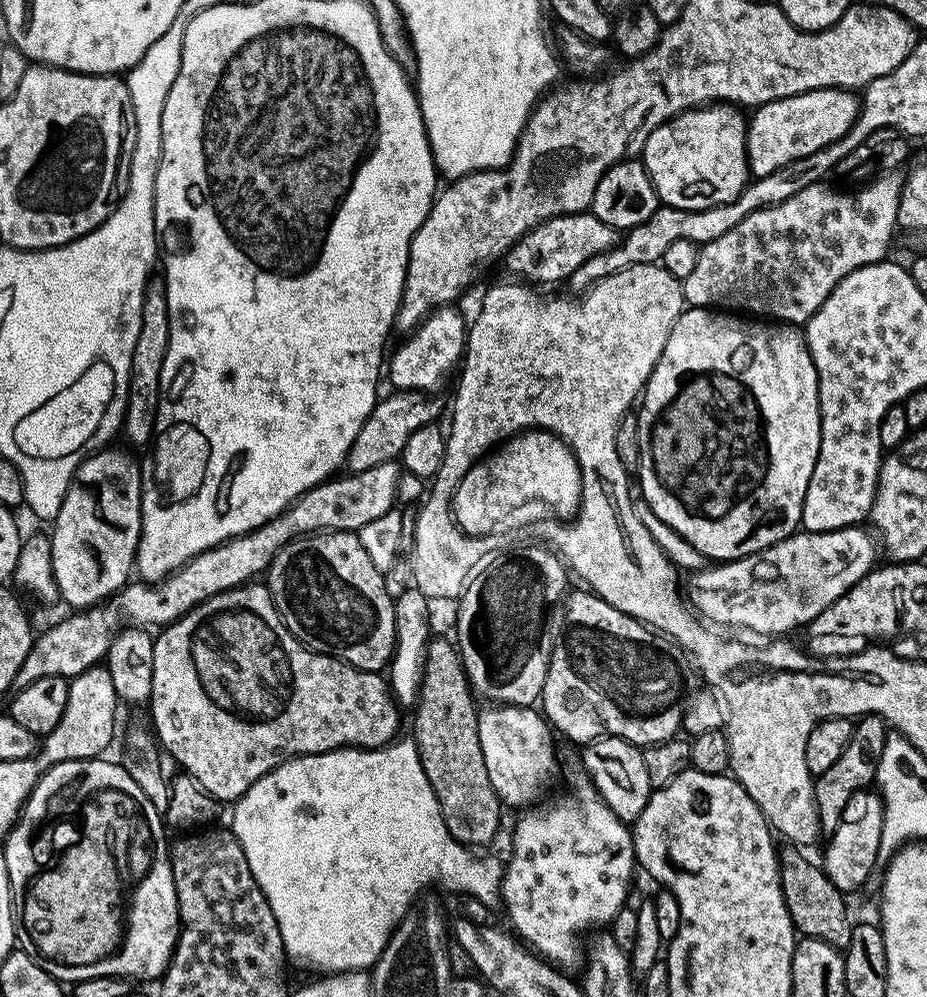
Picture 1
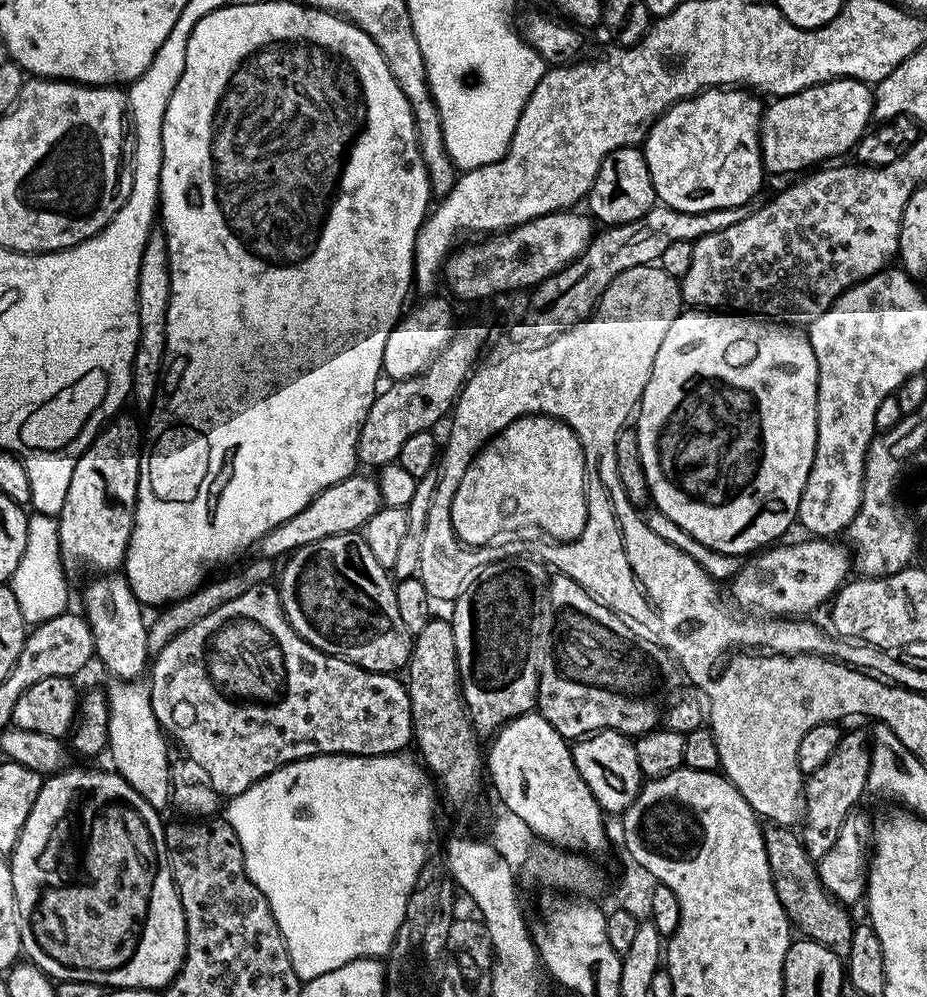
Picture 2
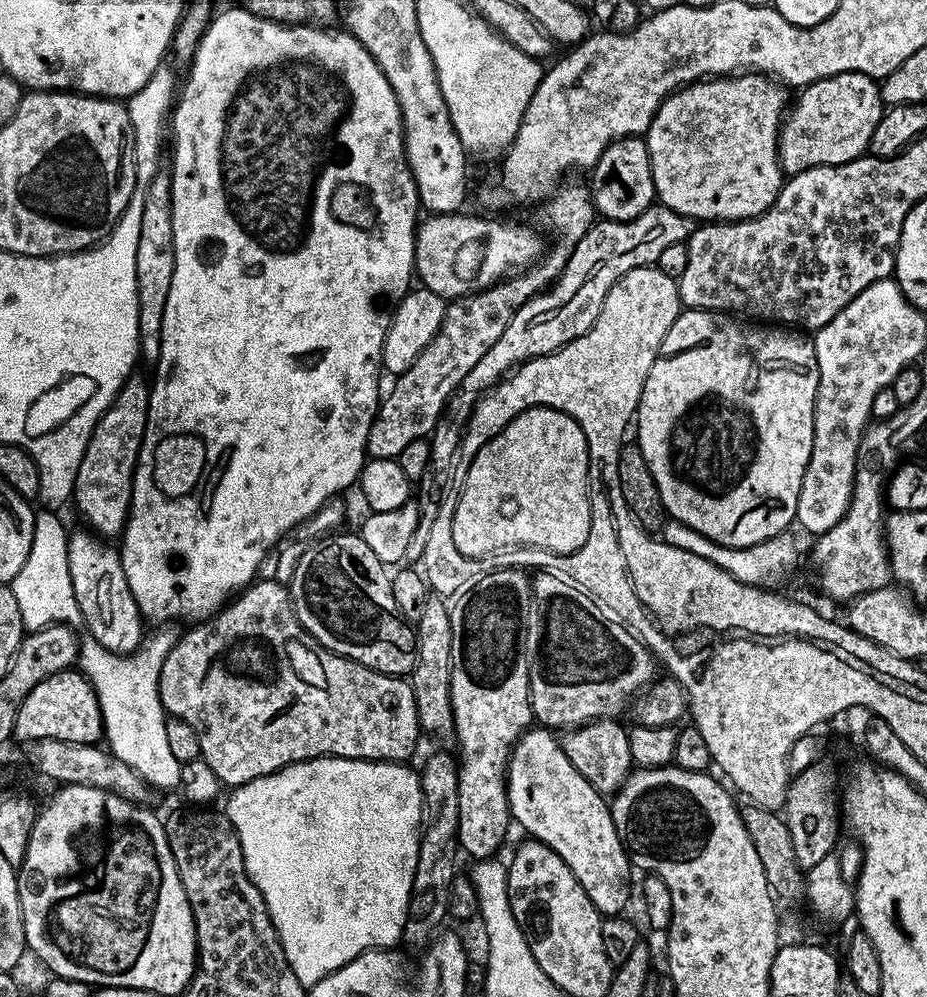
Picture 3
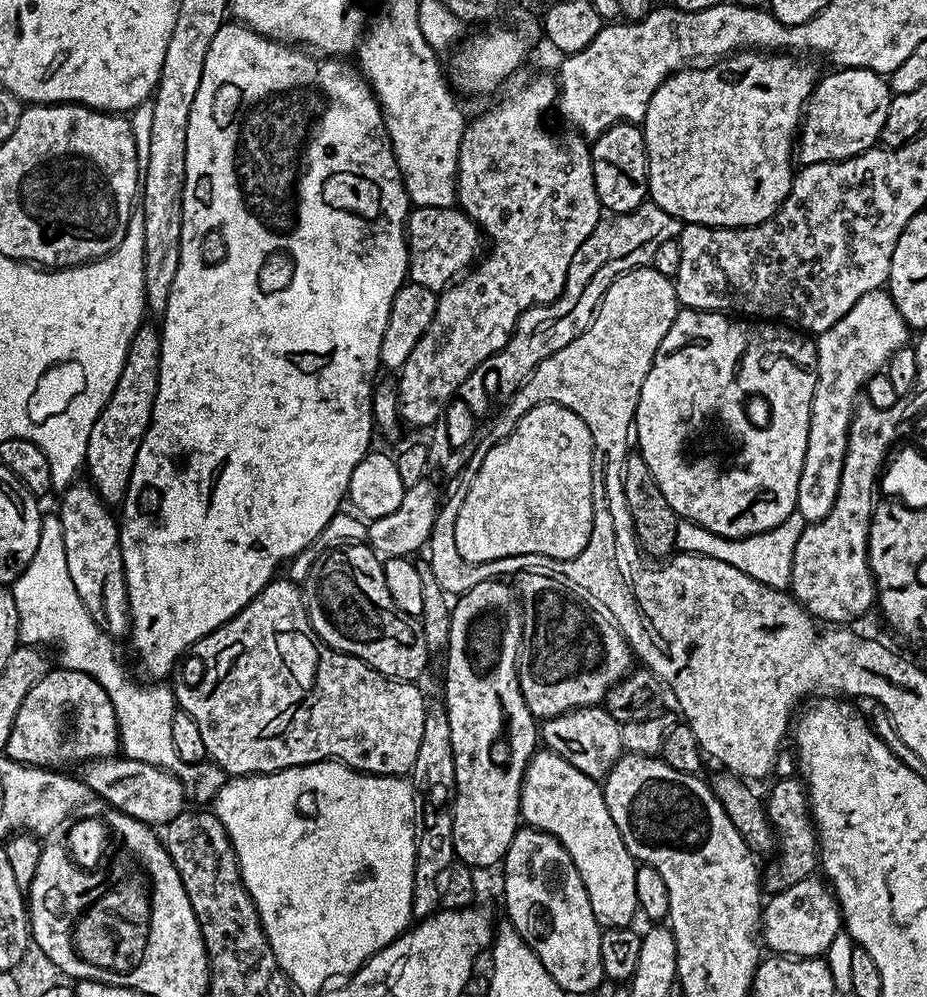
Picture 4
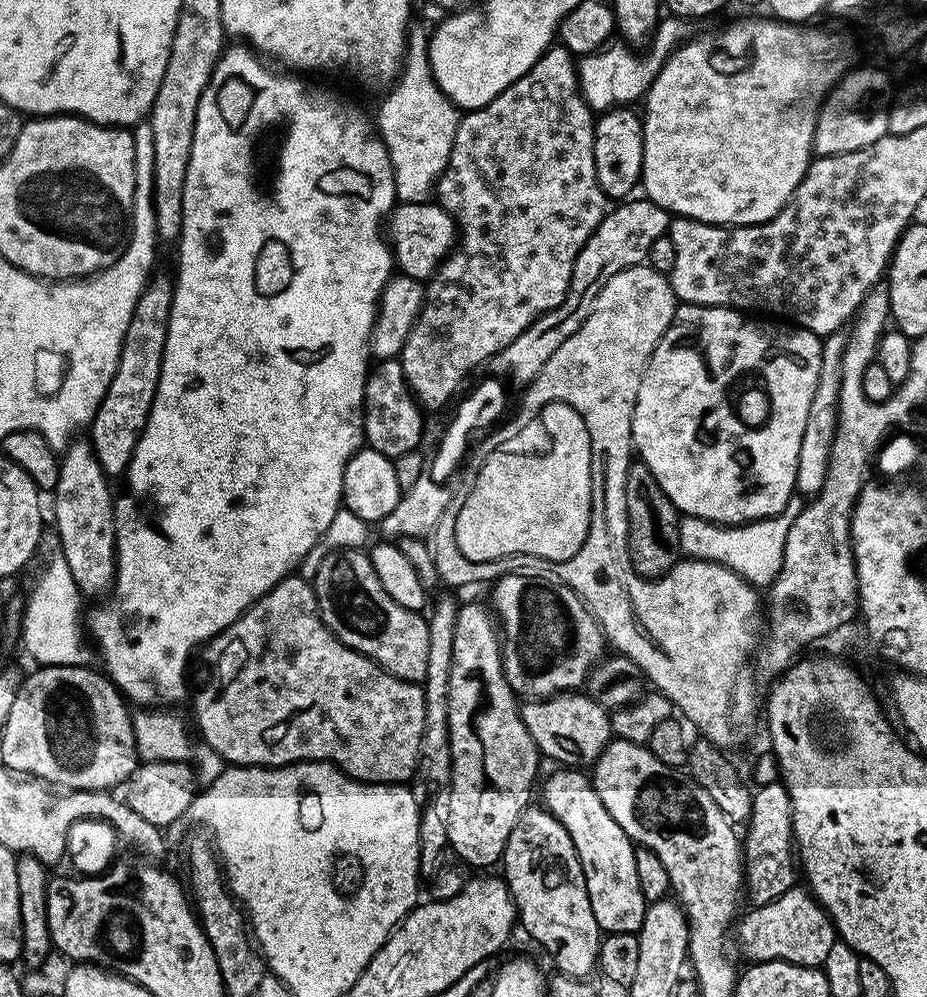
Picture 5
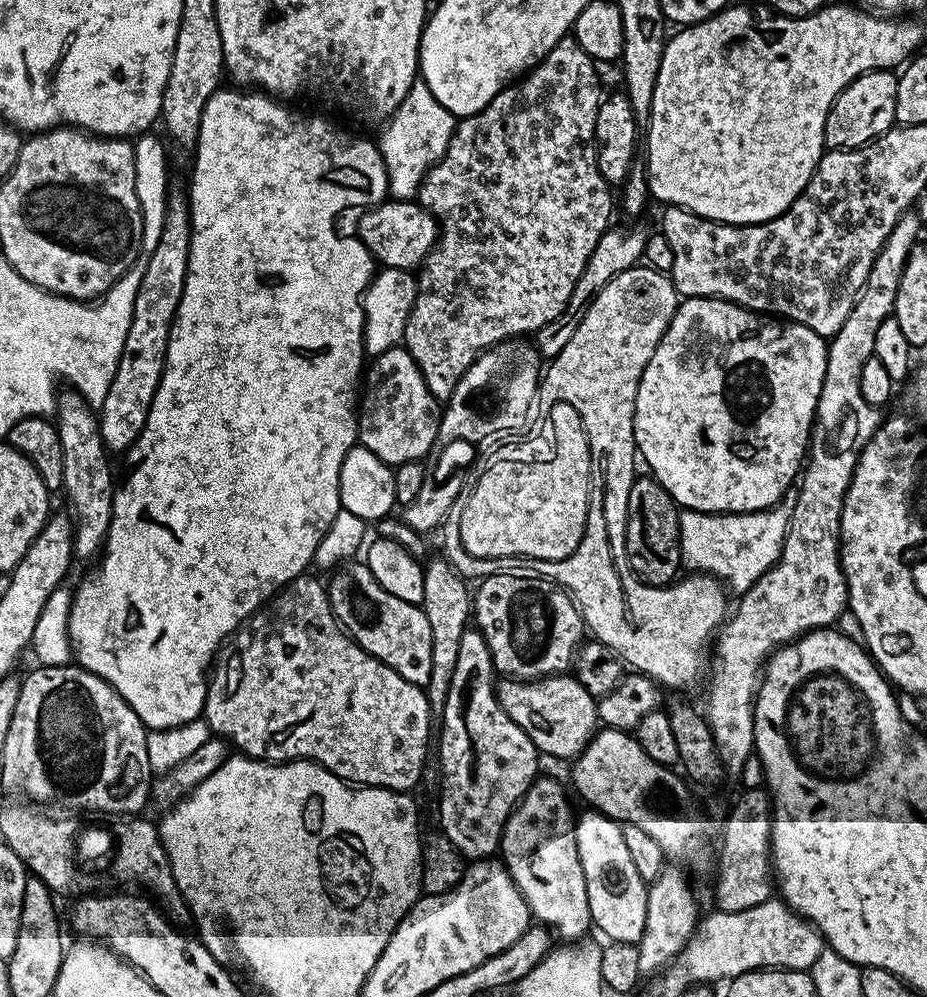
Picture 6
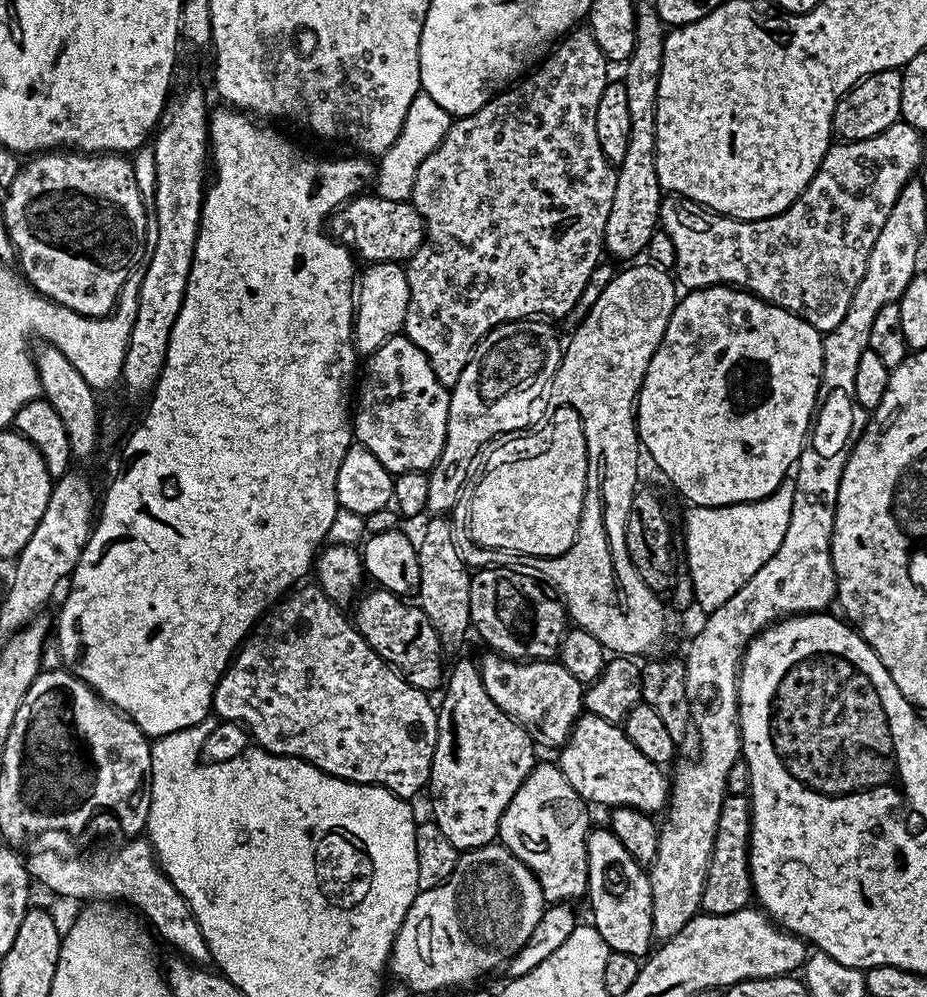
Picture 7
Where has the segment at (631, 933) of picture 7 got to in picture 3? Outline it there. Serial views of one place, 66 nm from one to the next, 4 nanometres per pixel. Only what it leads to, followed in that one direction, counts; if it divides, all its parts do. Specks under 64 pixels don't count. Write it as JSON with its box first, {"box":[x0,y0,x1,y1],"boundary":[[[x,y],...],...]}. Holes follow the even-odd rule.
{"box":[506,726,633,917],"boundary":[[[533,726],[516,741],[507,761],[506,779],[508,782],[508,811],[511,819],[525,828],[527,835],[533,840],[549,844],[570,866],[574,878],[586,890],[590,902],[599,910],[601,917],[619,916],[628,904],[628,879],[633,869],[630,867],[630,853],[620,841],[618,830],[612,821],[612,809],[609,801],[578,770],[574,770],[574,762],[566,758],[560,749],[559,739],[543,726]]]}

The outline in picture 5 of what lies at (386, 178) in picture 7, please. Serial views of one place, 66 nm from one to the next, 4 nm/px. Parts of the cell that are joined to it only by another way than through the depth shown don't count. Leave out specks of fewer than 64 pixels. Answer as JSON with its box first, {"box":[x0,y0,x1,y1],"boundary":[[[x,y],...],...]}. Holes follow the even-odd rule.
{"box":[374,27,461,204],"boundary":[[[413,27],[409,31],[400,75],[387,89],[388,97],[374,115],[378,135],[390,154],[396,198],[401,204],[427,204],[433,199],[436,183],[450,162],[454,134],[460,125],[461,113],[432,76],[428,42],[422,29]]]}

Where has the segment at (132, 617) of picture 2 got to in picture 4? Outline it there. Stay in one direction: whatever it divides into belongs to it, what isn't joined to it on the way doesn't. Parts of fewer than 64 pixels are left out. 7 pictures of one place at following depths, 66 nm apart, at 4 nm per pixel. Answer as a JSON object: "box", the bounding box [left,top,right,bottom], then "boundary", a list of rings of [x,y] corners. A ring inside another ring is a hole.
{"box":[58,482,130,638],"boundary":[[[73,482],[63,489],[58,515],[62,526],[63,545],[66,550],[66,565],[70,579],[85,603],[94,622],[113,638],[127,633],[130,628],[128,614],[128,581],[124,578],[124,563],[120,549],[120,525],[115,515],[111,516],[109,505],[91,483]]]}

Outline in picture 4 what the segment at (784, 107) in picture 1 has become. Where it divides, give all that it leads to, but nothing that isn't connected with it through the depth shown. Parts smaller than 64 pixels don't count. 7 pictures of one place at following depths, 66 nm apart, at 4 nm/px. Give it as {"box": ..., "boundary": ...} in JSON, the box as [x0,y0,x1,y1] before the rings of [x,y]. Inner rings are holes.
{"box":[798,68,893,165],"boundary":[[[842,68],[832,70],[829,76],[821,75],[817,79],[816,87],[812,89],[812,97],[808,99],[798,133],[799,163],[801,165],[821,164],[831,160],[845,160],[873,147],[880,140],[882,126],[886,122],[886,114],[890,110],[893,95],[889,81],[874,70]]]}

